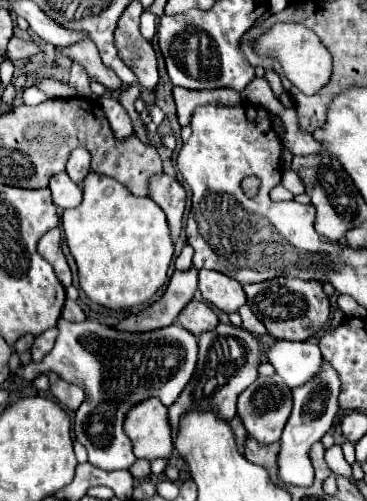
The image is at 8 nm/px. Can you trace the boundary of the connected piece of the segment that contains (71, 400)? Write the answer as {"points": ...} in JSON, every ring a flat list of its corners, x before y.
{"points":[[50,373,48,377,50,377,50,393,52,393,52,397,60,405,76,411,80,407,80,403,84,401,84,391,80,387,76,387,76,385,70,385,70,383,62,381,54,373]]}

